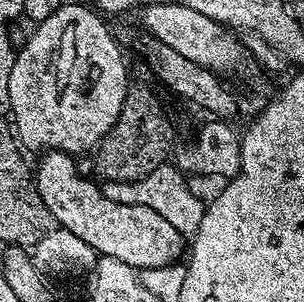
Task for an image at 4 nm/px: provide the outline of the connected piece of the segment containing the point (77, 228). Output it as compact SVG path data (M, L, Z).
M48 150L40 157L42 159L35 167L34 181L43 203L47 203L47 211L51 211L60 228L71 231L71 235L79 235L79 239L83 239L83 243L87 243L87 247L91 247L94 253L102 257L119 259L120 262L127 263L132 269L138 271L161 269L164 265L173 265L180 257L182 260L186 256L186 234L171 227L171 223L167 223L167 219L163 219L159 211L151 211L151 207L115 203L107 199L104 188L98 182L95 184L83 177L74 163L76 160L68 153Z

